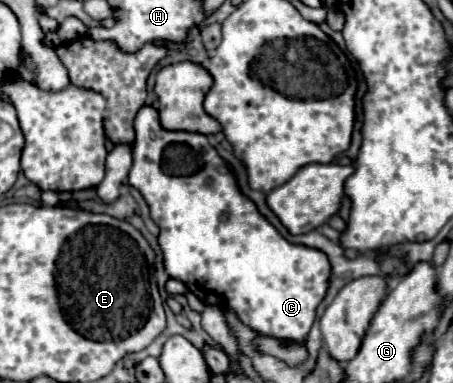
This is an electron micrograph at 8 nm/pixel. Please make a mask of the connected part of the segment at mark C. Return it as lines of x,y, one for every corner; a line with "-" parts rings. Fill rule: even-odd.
142,106
140,112
136,114
136,120
134,120
134,130
136,130
136,142
134,142
134,148
132,148
132,156
134,156
134,164
132,164
132,170
128,174
128,182
130,186
134,186
136,190
140,190
140,194
144,196
146,204
150,206
150,216
152,220
158,224
160,228
160,234
158,234
158,244
162,248
162,254
164,254
164,270
170,278
176,278
180,282
186,284
186,288
196,294
204,304
214,304
214,306
220,306
222,310
230,310
234,312
240,322
244,322
250,330
258,332
258,334
264,334
264,336
272,336
272,338
278,338
282,342
298,342
298,344
304,344
306,338
308,338
308,332
316,320
316,308
318,304
322,302
322,298
326,296
328,292
328,284
330,284
330,272
332,272
332,266
330,266
330,260
328,256
322,252
322,250
316,250
316,248
308,248
308,246
302,246
302,244
290,244
256,208
256,204
246,198
240,188
238,188
238,182
236,182
236,176
230,168
230,164
226,160
222,160
218,156
218,152
210,146
208,138
204,134
196,134
196,132
188,132
188,134
176,134
176,132
170,132
170,130
164,130
162,124
160,124
160,118
158,118
158,112
152,108
152,106

